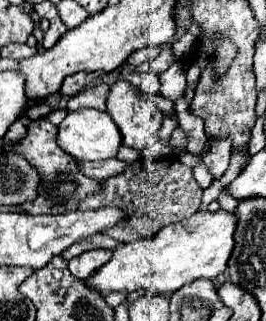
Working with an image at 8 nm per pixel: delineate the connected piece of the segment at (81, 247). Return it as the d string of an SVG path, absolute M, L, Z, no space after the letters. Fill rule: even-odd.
M96 233L96 235L88 237L88 239L78 241L78 243L74 243L72 247L68 247L68 249L62 253L62 257L70 261L72 257L76 257L76 255L80 255L80 253L84 253L84 251L90 251L90 249L116 249L118 245L120 245L120 243L118 243L118 241L112 241L108 235Z

